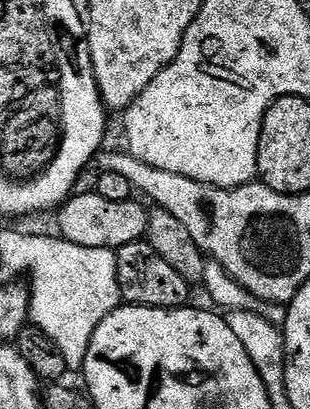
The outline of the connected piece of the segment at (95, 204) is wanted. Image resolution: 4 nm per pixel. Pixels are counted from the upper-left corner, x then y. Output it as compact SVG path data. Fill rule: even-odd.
M94 191L76 192L57 210L58 236L69 243L77 243L77 247L101 247L114 250L125 247L125 243L144 240L147 236L148 210L142 209L137 201L132 199L113 203L110 199L101 199L101 195Z

